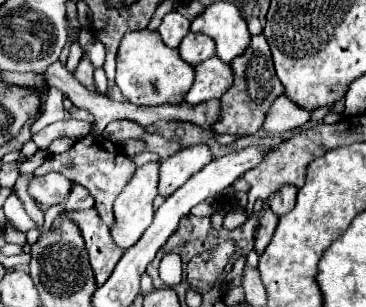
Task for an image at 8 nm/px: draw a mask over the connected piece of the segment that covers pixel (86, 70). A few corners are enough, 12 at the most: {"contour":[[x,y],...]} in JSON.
{"contour":[[84,56],[74,70],[86,88],[92,90],[92,66]]}

